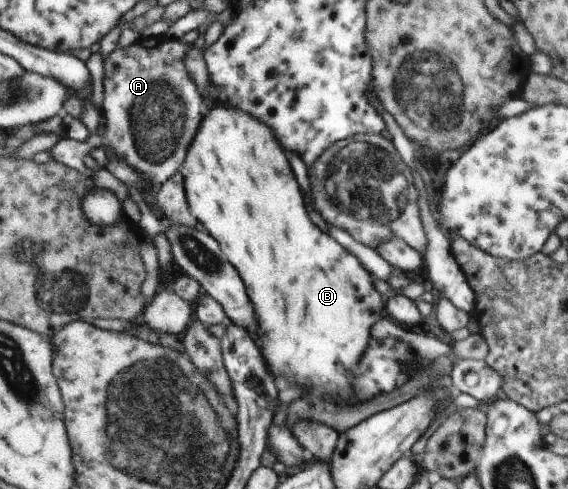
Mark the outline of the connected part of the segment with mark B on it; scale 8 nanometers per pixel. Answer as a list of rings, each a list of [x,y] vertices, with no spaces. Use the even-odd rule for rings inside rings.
[[[215,104],[209,112],[207,112],[207,118],[203,118],[203,126],[199,126],[199,134],[195,134],[195,146],[191,144],[189,146],[189,151],[186,153],[186,158],[182,162],[181,168],[178,169],[178,173],[182,174],[183,182],[185,183],[185,191],[186,191],[186,201],[189,203],[190,213],[195,215],[195,218],[199,219],[199,222],[203,224],[205,231],[208,231],[216,240],[219,238],[219,246],[223,246],[223,254],[227,254],[227,258],[231,258],[231,262],[235,262],[235,266],[239,266],[239,274],[243,274],[243,282],[247,282],[247,290],[251,290],[251,302],[255,302],[255,314],[259,314],[259,330],[255,330],[255,334],[253,337],[257,336],[259,338],[258,348],[261,350],[261,356],[265,358],[265,364],[269,366],[269,370],[271,370],[271,374],[275,376],[275,378],[283,378],[289,386],[301,386],[301,388],[307,388],[307,390],[317,390],[319,394],[321,394],[321,398],[323,400],[331,400],[331,402],[345,402],[345,400],[349,400],[351,398],[351,384],[353,384],[353,368],[357,366],[357,362],[359,362],[359,358],[362,358],[361,354],[366,352],[366,349],[369,348],[369,328],[371,328],[371,324],[373,322],[377,322],[379,318],[383,318],[385,316],[385,312],[383,312],[383,300],[381,300],[381,296],[377,294],[377,290],[373,288],[373,280],[371,280],[371,276],[369,276],[369,272],[367,270],[363,270],[363,266],[357,262],[357,258],[350,254],[345,248],[341,247],[334,239],[331,240],[325,232],[321,232],[315,224],[311,224],[309,222],[309,218],[307,218],[307,212],[305,212],[305,202],[303,202],[303,196],[301,196],[301,192],[299,192],[299,186],[297,186],[297,182],[293,180],[293,174],[291,174],[291,168],[289,168],[289,164],[287,164],[287,160],[285,160],[285,154],[283,154],[283,150],[281,150],[281,146],[277,146],[279,142],[275,142],[276,136],[271,134],[271,130],[269,130],[269,126],[266,123],[259,122],[254,115],[247,114],[245,110],[239,110],[238,107],[229,106],[229,108],[237,108],[237,110],[225,110],[223,106],[219,106],[219,104]]]

